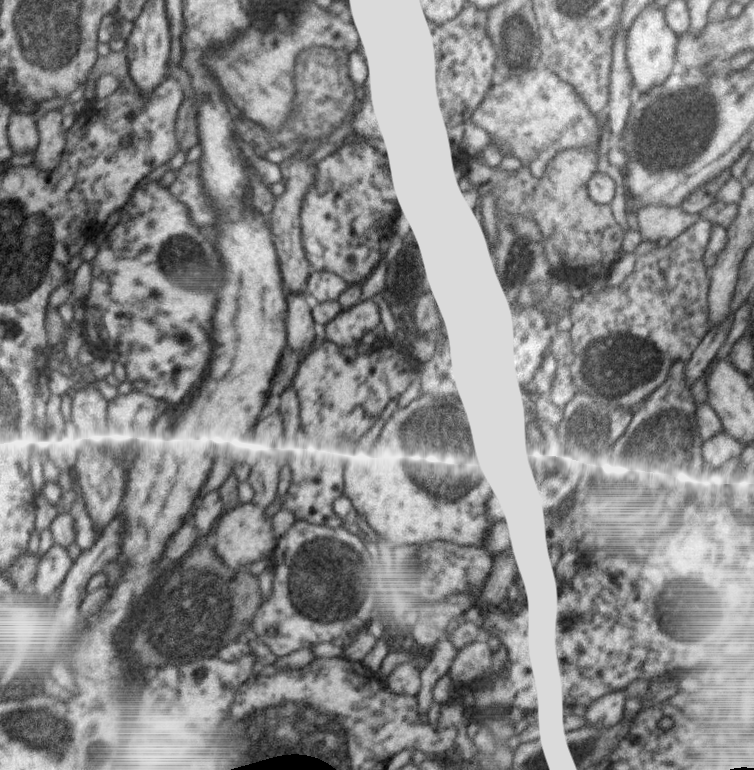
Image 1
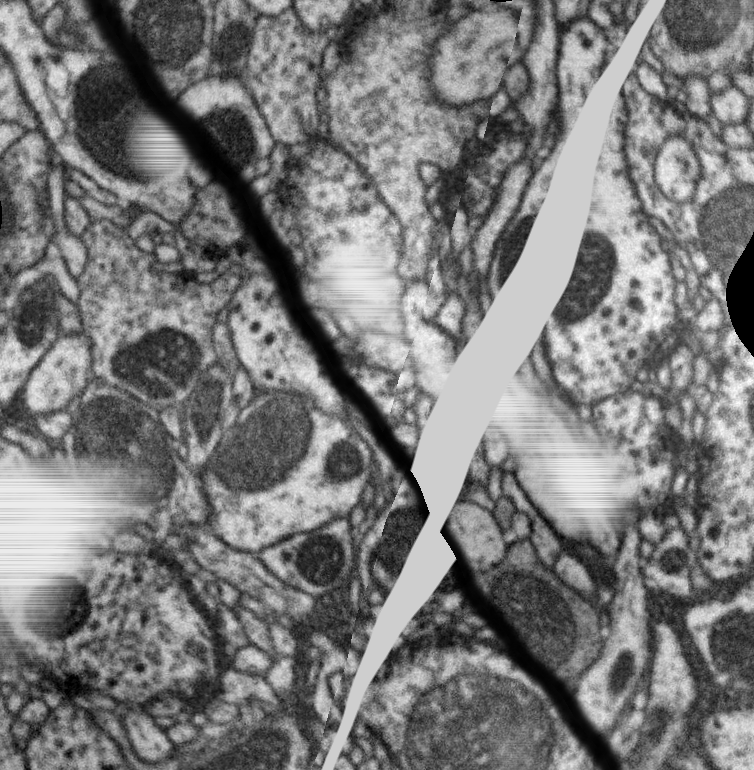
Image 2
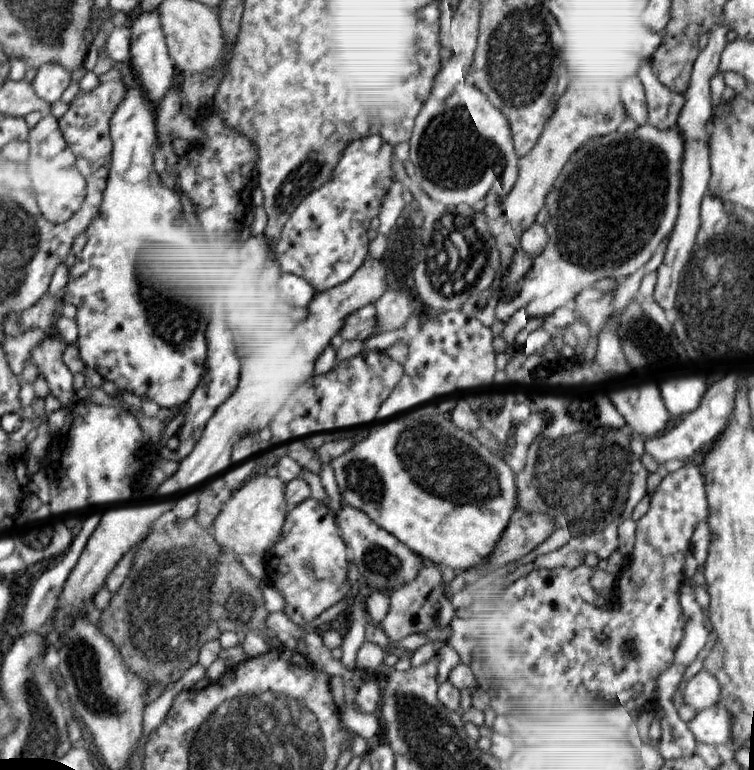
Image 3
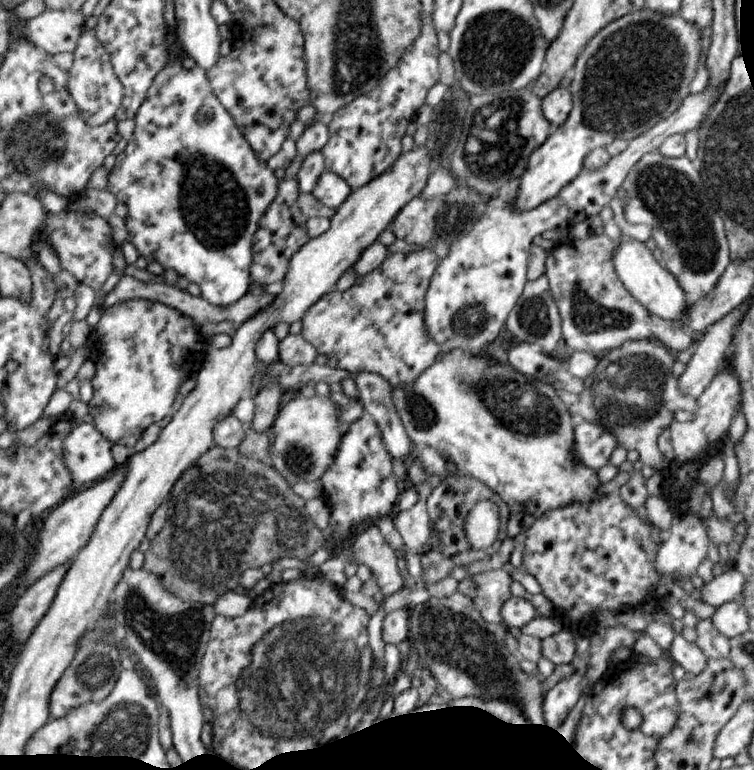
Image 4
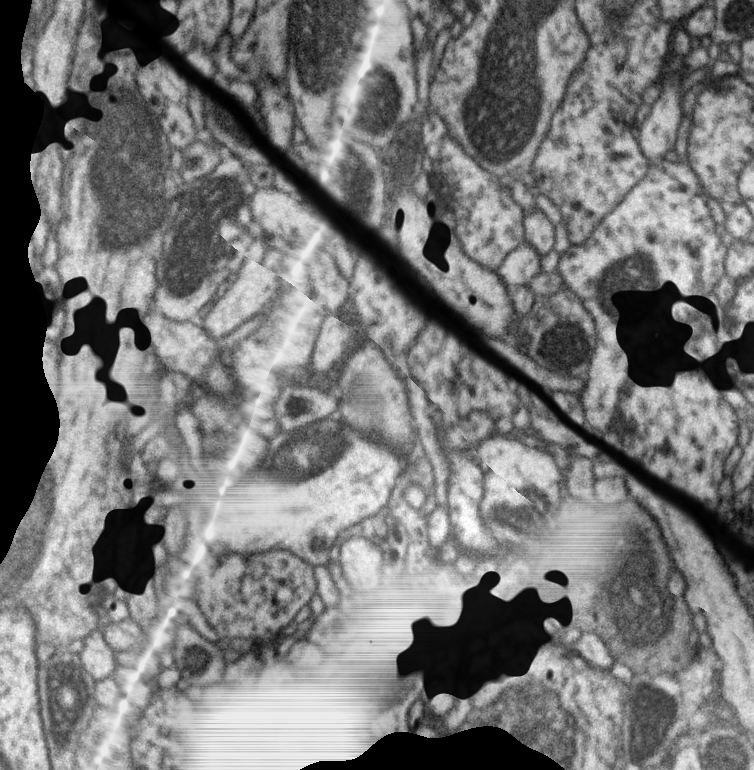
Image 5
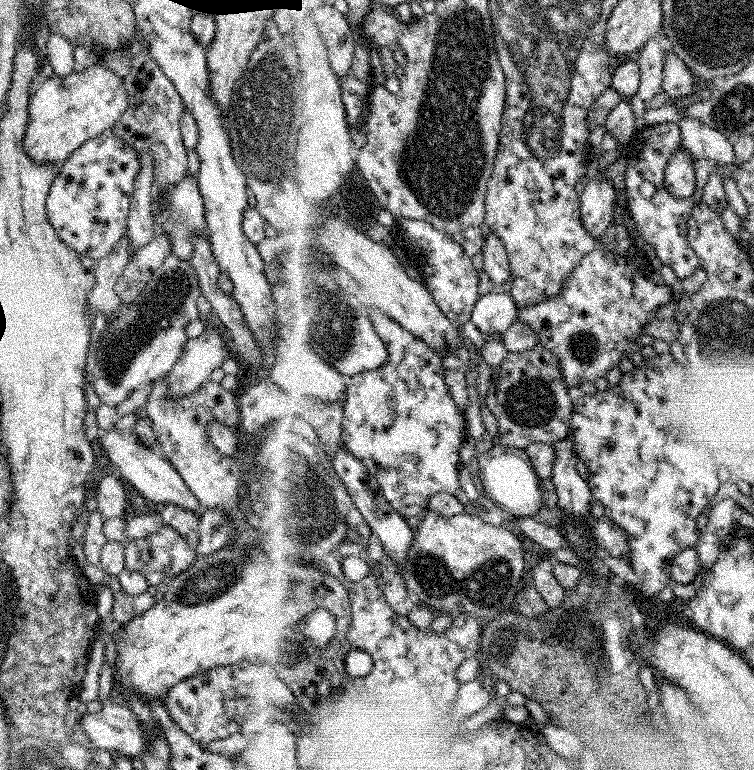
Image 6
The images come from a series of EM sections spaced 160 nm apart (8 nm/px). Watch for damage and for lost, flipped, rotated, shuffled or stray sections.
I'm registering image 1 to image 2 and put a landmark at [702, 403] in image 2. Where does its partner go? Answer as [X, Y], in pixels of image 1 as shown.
[59, 401]

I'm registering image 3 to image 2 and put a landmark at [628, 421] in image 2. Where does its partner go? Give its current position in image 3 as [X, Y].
[108, 431]

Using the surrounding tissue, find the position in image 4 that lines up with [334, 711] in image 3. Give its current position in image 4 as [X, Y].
[383, 630]

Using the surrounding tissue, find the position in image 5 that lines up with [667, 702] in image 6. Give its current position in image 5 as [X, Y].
[729, 639]

